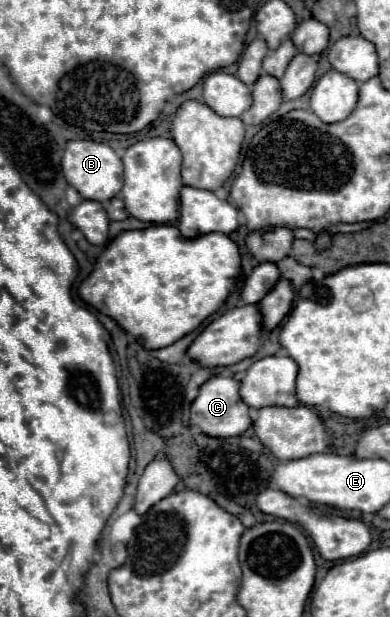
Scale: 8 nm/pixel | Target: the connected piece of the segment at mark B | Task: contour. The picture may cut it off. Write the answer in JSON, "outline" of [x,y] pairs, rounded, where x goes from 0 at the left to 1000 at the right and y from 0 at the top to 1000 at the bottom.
{"outline":[[[182,227],[167,237],[167,253],[156,259],[156,276],[167,292],[223,324],[274,327],[295,321],[315,305],[315,266],[295,243],[264,230],[238,227]]]}

